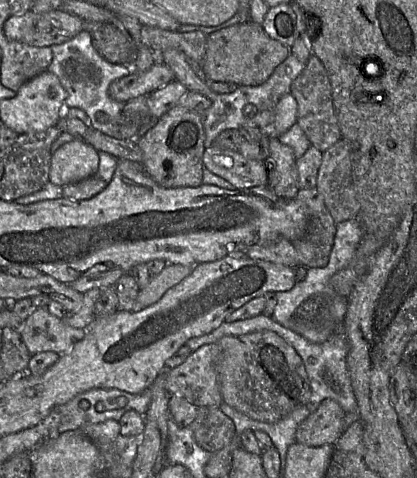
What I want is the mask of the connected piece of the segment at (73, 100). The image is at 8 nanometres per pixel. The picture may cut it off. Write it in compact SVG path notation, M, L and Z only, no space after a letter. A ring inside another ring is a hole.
M81 31L72 39L51 46L53 52L52 64L63 70L62 87L67 92L66 108L80 108L86 112L91 127L115 139L138 139L157 124L154 116L143 125L136 125L123 114L124 102L116 101L109 95L110 84L121 77L129 75L133 67L126 64L115 64L105 59L93 44L92 34Z

